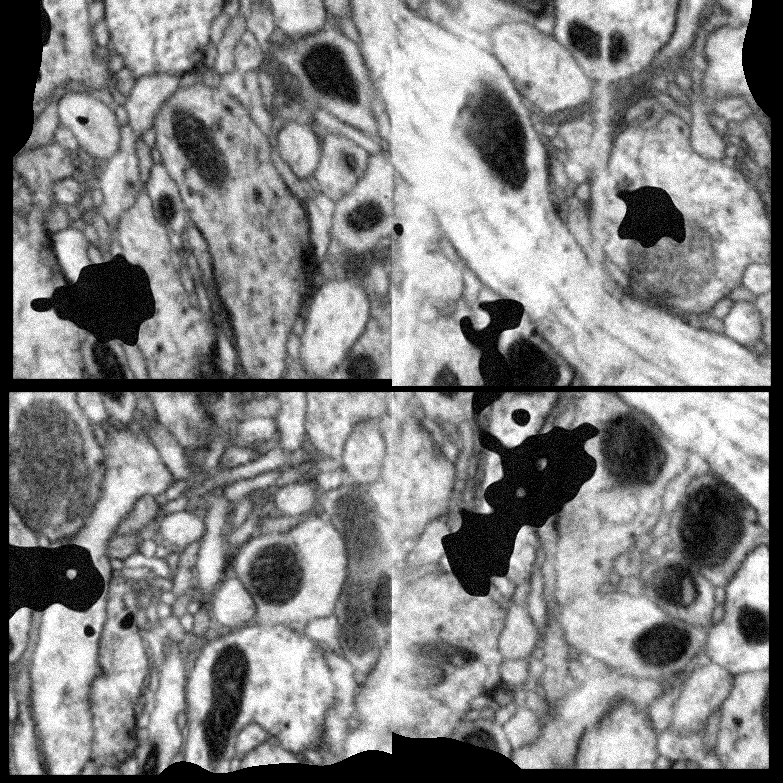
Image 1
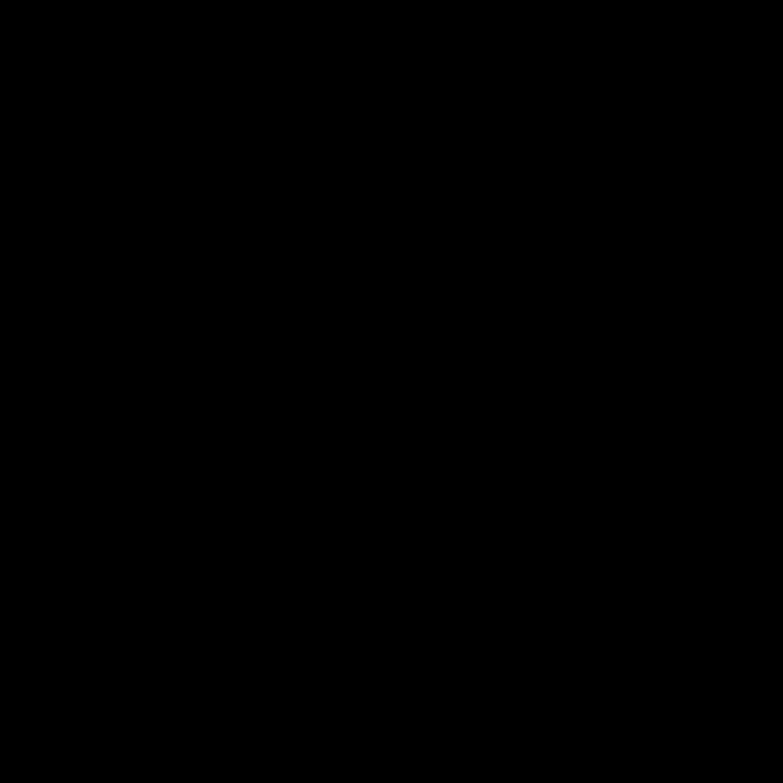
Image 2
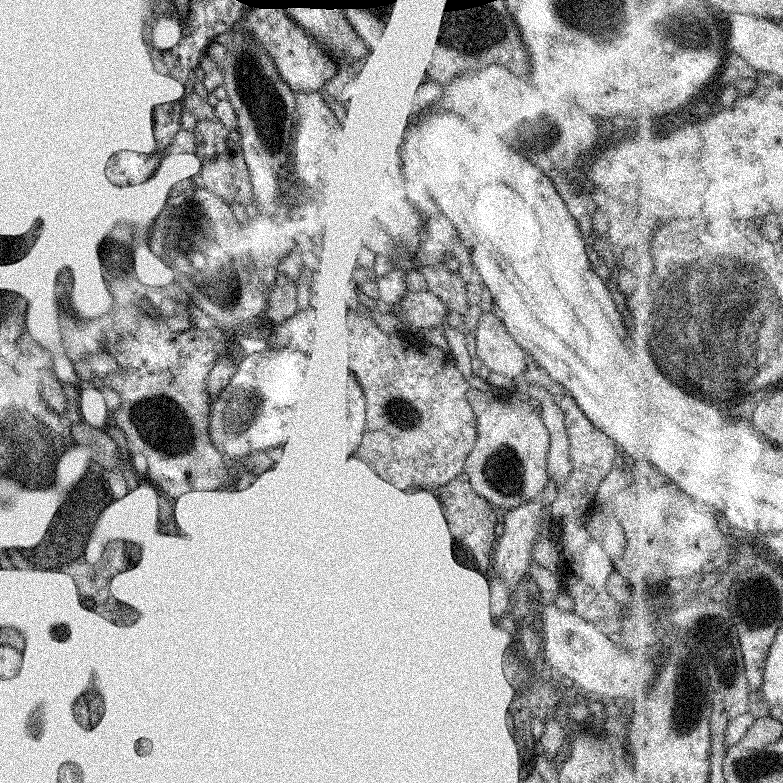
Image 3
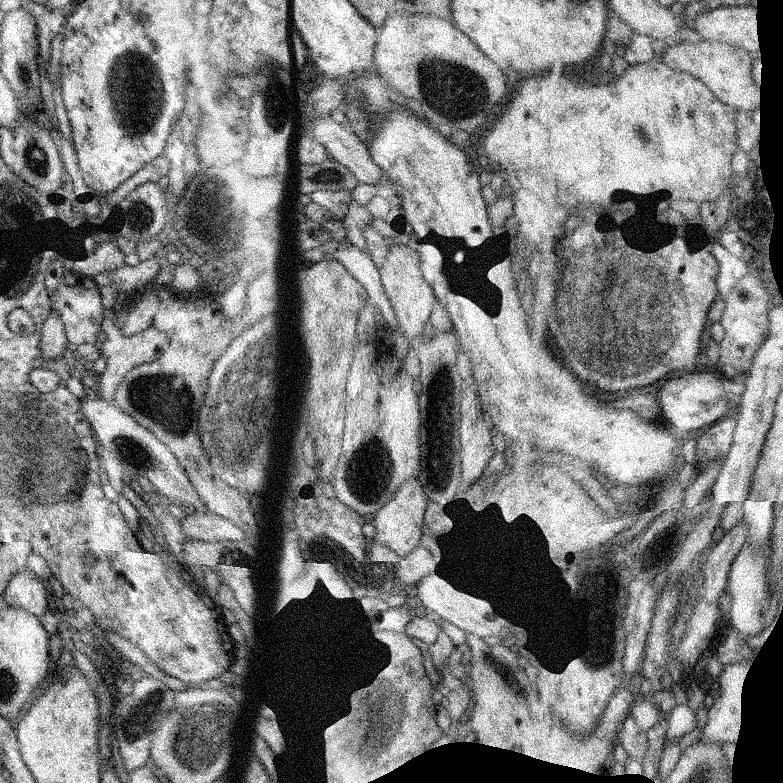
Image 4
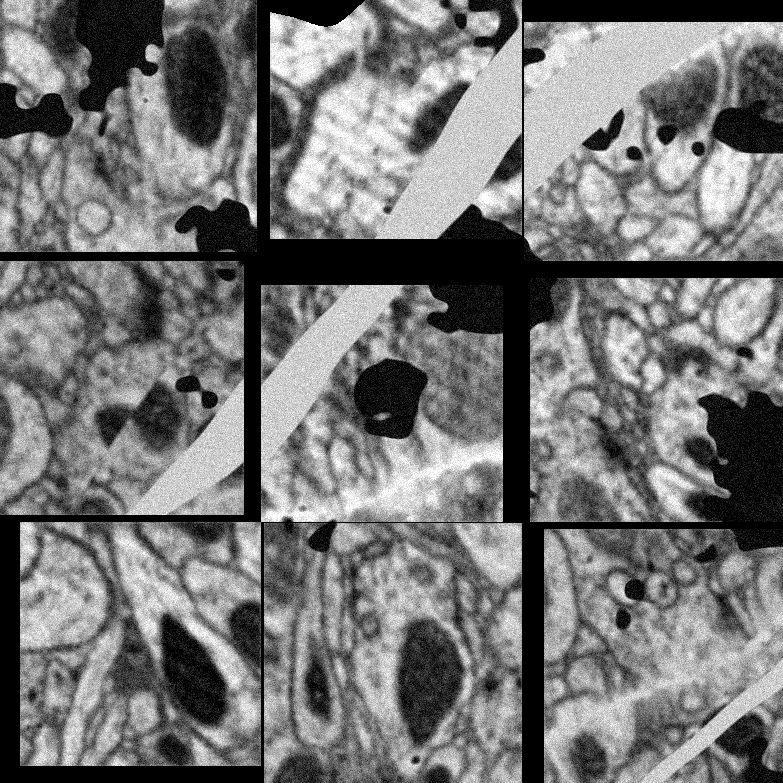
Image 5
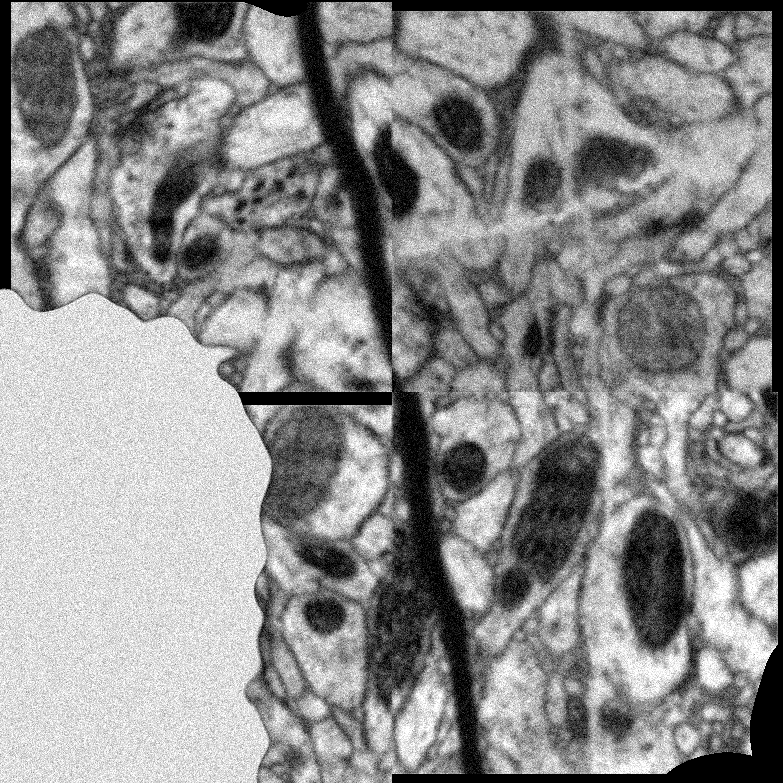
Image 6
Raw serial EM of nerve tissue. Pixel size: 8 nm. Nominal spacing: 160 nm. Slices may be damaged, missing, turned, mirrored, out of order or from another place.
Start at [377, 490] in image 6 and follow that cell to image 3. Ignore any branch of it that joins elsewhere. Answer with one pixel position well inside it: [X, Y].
[274, 397]

